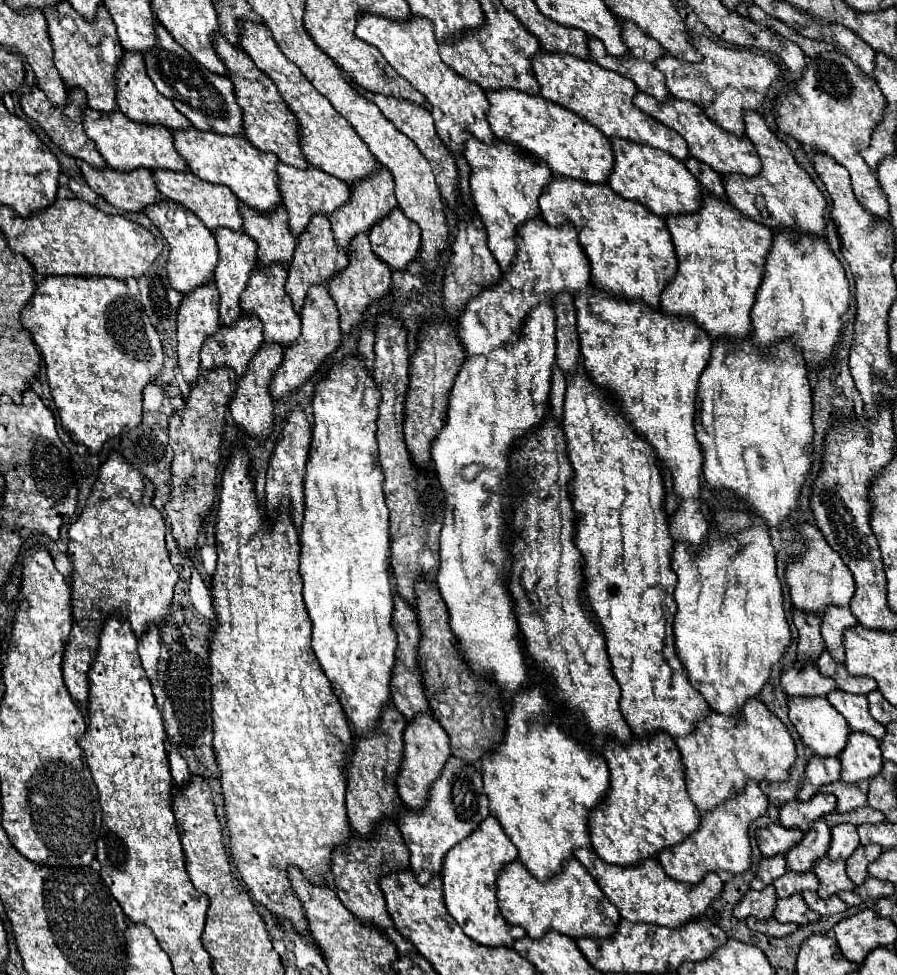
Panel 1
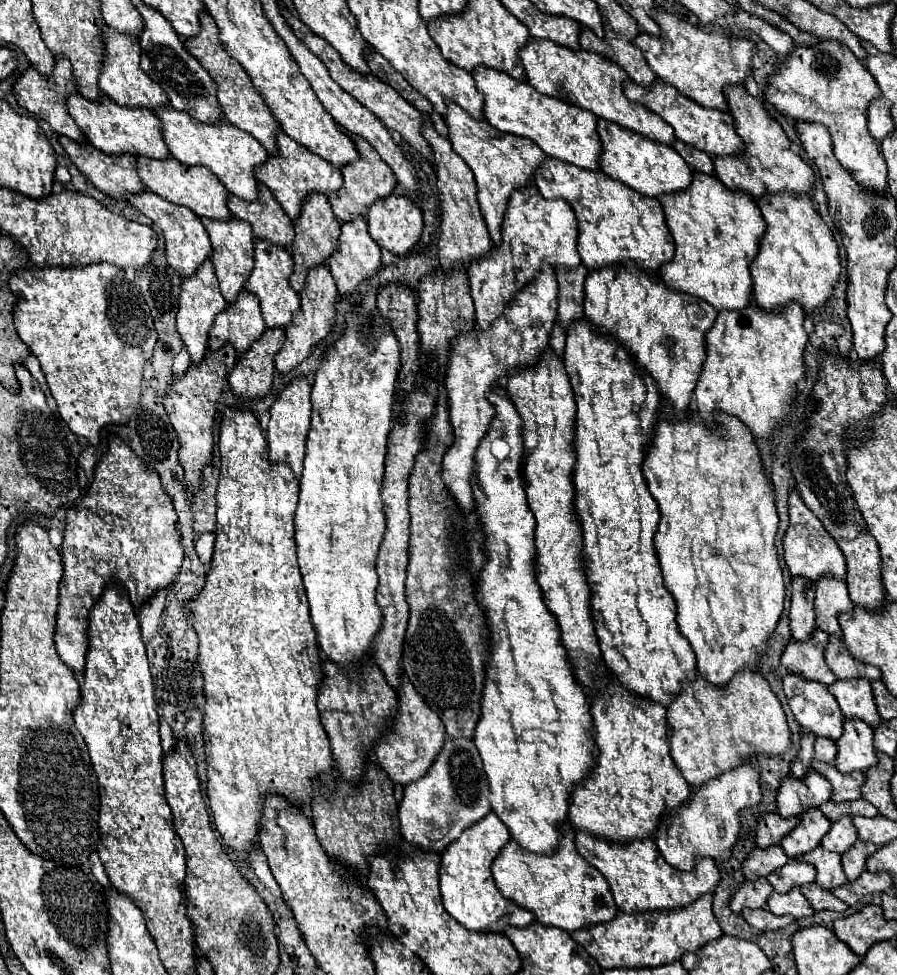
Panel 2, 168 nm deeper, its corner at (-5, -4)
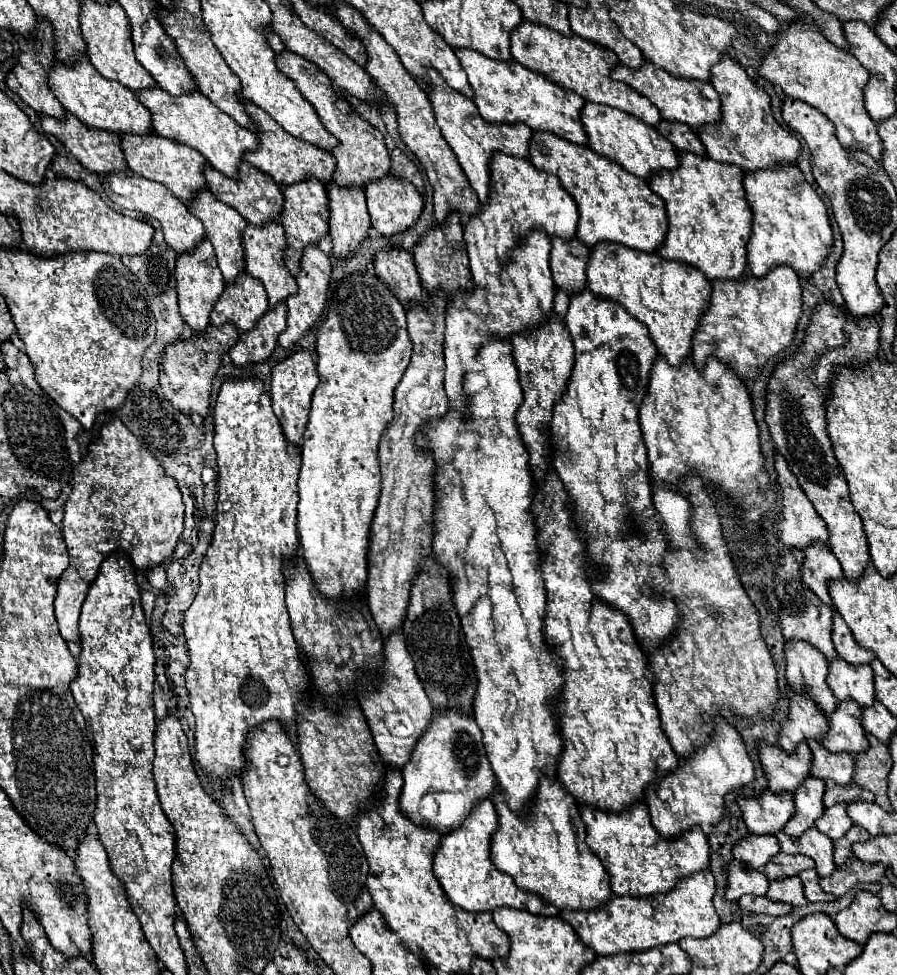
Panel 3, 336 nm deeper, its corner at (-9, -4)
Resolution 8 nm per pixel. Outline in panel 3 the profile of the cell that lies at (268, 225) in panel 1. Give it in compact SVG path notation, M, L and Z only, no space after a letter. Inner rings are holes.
M241 160L241 164L239 164L239 176L237 178L229 178L229 176L221 174L219 170L215 170L211 164L205 164L205 180L207 180L207 188L221 202L235 208L249 224L263 226L265 222L279 218L279 214L283 210L283 196L281 196L279 184L269 174L263 174L261 170L255 170L245 160Z

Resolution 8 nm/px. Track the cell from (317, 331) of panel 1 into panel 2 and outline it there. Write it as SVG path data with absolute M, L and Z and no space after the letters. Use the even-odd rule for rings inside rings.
M315 266L309 272L307 284L299 292L299 296L301 296L301 310L295 314L293 324L285 328L285 344L283 344L281 352L275 356L275 368L281 374L289 374L295 366L305 362L313 354L313 348L333 332L335 322L337 322L335 302L339 298L339 292L337 292L337 286L333 282L333 276L329 274L327 266Z

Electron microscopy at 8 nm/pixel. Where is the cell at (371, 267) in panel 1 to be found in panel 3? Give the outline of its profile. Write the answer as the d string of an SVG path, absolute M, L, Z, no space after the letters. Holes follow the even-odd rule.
M333 180L325 182L329 194L329 234L333 236L333 254L349 258L359 244L369 236L369 212L363 188L339 186Z

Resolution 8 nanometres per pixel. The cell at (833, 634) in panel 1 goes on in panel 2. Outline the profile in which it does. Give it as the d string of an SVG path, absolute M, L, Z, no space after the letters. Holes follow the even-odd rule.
M821 578L815 584L815 614L817 614L817 628L827 632L829 636L841 638L839 628L839 614L851 612L853 604L847 594L847 584L835 578Z

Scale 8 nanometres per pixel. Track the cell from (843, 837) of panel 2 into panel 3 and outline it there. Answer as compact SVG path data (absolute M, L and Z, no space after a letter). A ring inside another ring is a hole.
M835 804L831 808L825 808L823 818L819 818L819 822L815 822L815 828L821 830L823 834L827 834L831 840L837 840L841 836L845 836L845 832L851 828L851 818L845 812L845 804Z

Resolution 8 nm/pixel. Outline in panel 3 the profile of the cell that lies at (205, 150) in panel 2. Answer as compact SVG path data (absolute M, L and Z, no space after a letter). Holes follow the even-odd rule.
M153 86L135 92L135 96L139 96L139 102L151 112L151 124L155 134L195 148L221 174L237 178L237 166L243 160L243 152L257 148L257 136L251 130L239 126L231 116L221 112L207 96L199 94L199 90L171 96L163 88Z

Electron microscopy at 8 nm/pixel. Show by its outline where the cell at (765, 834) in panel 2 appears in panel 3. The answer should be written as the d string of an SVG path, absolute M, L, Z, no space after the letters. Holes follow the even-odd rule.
M763 790L755 798L737 798L737 802L753 834L775 834L783 830L795 810L791 794L771 794L769 790Z

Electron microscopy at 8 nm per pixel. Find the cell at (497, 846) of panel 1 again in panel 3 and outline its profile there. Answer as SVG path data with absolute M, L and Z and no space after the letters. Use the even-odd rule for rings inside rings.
M483 800L475 804L475 810L471 810L471 814L465 818L459 830L441 836L439 848L435 850L435 858L433 858L433 872L439 884L443 886L445 894L453 904L471 912L483 912L483 910L493 912L499 906L509 906L539 916L557 916L559 914L557 908L553 908L541 896L517 888L511 876L495 868L495 864L489 858L489 850L491 850L491 834L497 830L497 826L499 824L493 802Z

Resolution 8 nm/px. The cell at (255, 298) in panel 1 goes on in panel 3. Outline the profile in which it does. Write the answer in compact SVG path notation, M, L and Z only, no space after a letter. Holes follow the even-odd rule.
M271 220L265 226L247 226L243 232L243 254L245 254L245 270L253 278L259 278L267 290L269 306L277 306L287 296L297 292L295 278L287 270L283 262L283 248L285 248L285 232L279 220Z

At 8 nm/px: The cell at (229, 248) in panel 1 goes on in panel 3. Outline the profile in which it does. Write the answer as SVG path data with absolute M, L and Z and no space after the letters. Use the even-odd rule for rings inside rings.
M201 190L195 194L195 198L187 204L189 212L193 216L197 216L203 226L205 226L205 238L213 244L215 248L215 254L217 254L217 262L219 262L219 268L225 276L225 282L231 282L235 280L235 276L245 268L245 260L243 260L243 246L241 246L241 234L247 226L247 220L241 218L241 214L237 210L233 210L231 206L219 202L209 190Z

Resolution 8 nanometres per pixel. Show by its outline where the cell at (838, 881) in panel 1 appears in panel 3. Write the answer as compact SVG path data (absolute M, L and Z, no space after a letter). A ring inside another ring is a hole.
M779 830L779 834L775 834L781 846L781 852L785 854L805 854L809 858L815 860L817 864L817 872L819 876L827 876L835 870L835 862L833 862L833 842L831 838L827 838L827 834L819 832L819 830L807 830L807 834L803 834L803 838L787 838L787 834L783 834L783 830Z

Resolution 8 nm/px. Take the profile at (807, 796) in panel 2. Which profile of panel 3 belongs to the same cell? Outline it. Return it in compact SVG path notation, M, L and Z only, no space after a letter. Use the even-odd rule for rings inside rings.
M765 740L757 742L757 754L771 792L795 792L795 788L811 776L811 750L807 742L795 750L795 754L783 754L783 748L767 744Z

